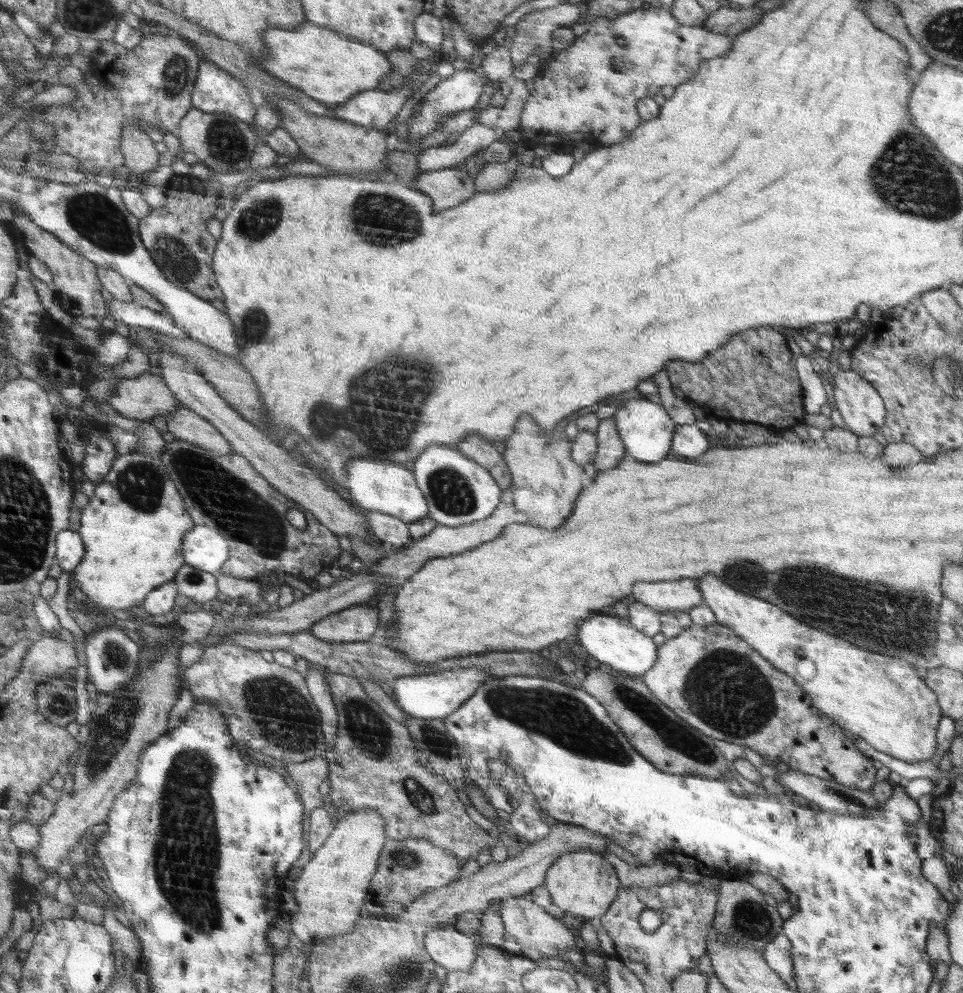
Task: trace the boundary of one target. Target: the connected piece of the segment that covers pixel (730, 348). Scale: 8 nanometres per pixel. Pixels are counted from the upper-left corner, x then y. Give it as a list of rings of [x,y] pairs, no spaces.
[[[758,326],[744,332],[740,331],[728,339],[722,347],[710,351],[701,361],[696,363],[668,363],[666,367],[671,385],[680,388],[689,400],[697,402],[707,414],[716,416],[716,420],[726,422],[753,422],[776,428],[789,428],[802,422],[802,386],[794,368],[794,356],[786,346],[786,338],[772,330],[771,326]]]

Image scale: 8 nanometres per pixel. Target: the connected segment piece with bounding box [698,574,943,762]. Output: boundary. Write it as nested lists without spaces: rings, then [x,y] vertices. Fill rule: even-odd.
[[[708,574],[698,580],[698,586],[702,590],[704,604],[712,609],[718,624],[739,634],[762,657],[796,680],[812,697],[815,706],[832,717],[836,723],[866,740],[876,750],[906,762],[928,761],[936,755],[939,748],[936,732],[943,718],[942,707],[936,693],[922,682],[922,678],[916,676],[912,664],[898,658],[868,652],[864,648],[856,648],[846,640],[830,636],[828,632],[814,630],[771,602],[739,592],[719,580],[715,574]]]

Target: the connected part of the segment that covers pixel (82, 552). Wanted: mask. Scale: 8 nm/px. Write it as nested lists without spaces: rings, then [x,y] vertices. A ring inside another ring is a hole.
[[[74,530],[61,532],[57,545],[57,568],[72,574],[84,561],[88,553],[83,535]]]

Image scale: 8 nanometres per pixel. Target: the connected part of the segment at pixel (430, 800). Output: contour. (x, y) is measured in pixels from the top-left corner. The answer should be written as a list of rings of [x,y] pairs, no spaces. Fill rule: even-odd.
[[[326,668],[324,678],[330,686],[334,704],[337,706],[336,713],[338,713],[338,728],[334,735],[334,744],[330,750],[323,753],[329,764],[328,778],[331,792],[328,797],[332,803],[348,813],[352,810],[376,810],[384,818],[384,828],[389,840],[404,840],[406,837],[430,839],[434,845],[456,853],[460,867],[464,866],[466,860],[472,856],[478,856],[484,848],[492,850],[497,839],[482,830],[466,814],[466,808],[462,806],[458,794],[450,790],[450,785],[446,784],[445,778],[428,774],[428,770],[420,766],[416,758],[414,742],[410,742],[410,729],[404,726],[404,723],[396,722],[388,716],[386,711],[368,696],[358,679],[342,673],[333,673]]]

